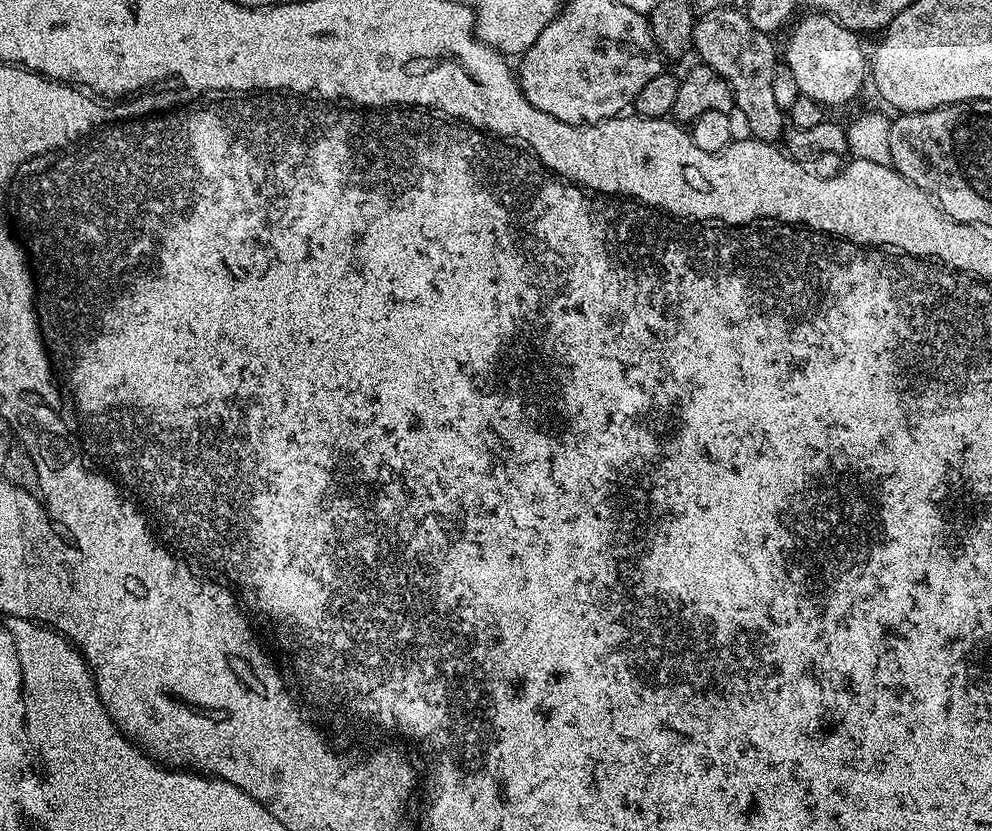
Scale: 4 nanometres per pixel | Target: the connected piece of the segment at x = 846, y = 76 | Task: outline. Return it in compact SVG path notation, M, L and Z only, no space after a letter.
M808 14L812 16L808 16L804 21L801 22L800 25L797 26L796 29L792 32L792 37L788 40L788 57L786 57L786 63L788 64L790 70L794 72L795 81L798 82L798 90L800 91L801 97L809 96L817 105L821 104L848 104L852 99L855 98L856 95L860 92L860 87L863 86L864 80L866 84L866 77L870 72L870 64L866 59L866 52L864 56L864 48L860 45L861 37L857 35L857 33L847 29L846 26L840 25L836 20L833 20L831 17L821 14Z

